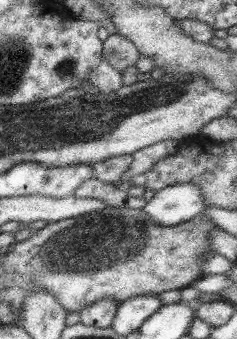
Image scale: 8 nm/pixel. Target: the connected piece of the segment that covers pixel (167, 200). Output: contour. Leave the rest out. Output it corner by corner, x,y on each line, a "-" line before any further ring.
183,183
158,189
141,210
155,225
171,227
197,216
204,206
199,187

